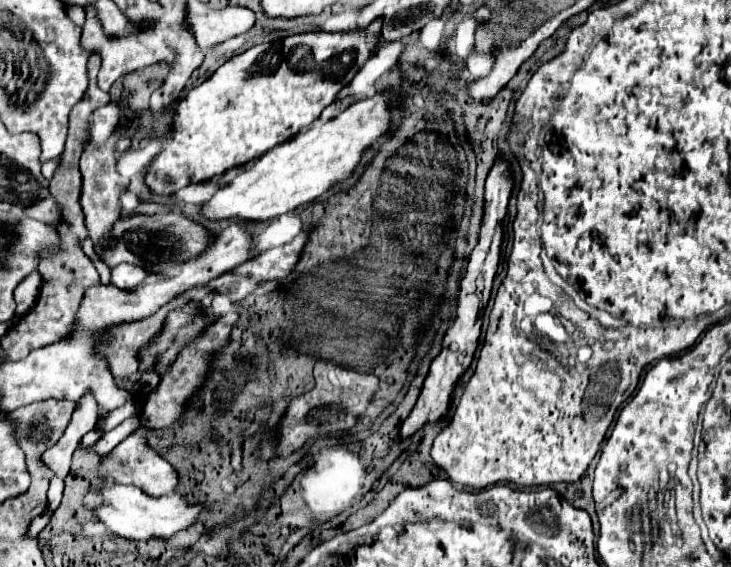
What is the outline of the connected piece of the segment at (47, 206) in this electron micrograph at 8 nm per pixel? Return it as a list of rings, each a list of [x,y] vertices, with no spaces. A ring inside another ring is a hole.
[[[44,198],[40,202],[26,206],[24,214],[28,218],[34,218],[34,220],[40,220],[40,222],[46,222],[46,224],[58,224],[60,222],[60,210],[58,210],[58,206],[54,204],[52,198]]]

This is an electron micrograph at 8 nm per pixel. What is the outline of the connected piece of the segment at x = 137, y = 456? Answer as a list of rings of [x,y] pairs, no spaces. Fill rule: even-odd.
[[[134,434],[128,436],[124,442],[120,442],[100,464],[100,478],[112,478],[118,484],[130,484],[140,488],[150,496],[164,496],[174,490],[178,476],[174,474],[174,468],[158,456],[156,450],[152,450],[146,442],[146,434]]]

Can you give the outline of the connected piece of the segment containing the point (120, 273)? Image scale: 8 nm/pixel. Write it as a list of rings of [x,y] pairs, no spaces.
[[[118,264],[110,272],[110,282],[114,282],[114,286],[118,286],[118,288],[134,288],[134,286],[138,286],[146,278],[146,274],[148,272],[140,270],[138,266]]]

